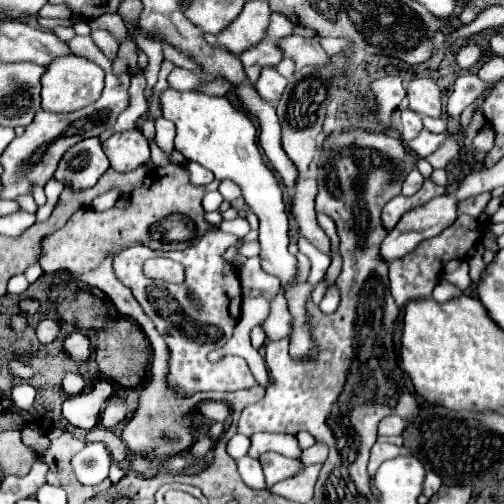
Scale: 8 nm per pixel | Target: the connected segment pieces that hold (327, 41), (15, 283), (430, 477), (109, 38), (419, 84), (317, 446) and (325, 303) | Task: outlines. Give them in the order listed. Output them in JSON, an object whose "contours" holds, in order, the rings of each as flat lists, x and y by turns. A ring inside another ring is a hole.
{"contours":[[[318,37,318,39,320,39,322,49,328,55,336,55,336,53,340,53,346,47,346,39,338,39,338,37]],[[14,275,10,281,8,281,8,293,24,293,28,287,28,281,24,275]],[[426,473,426,481,424,481,424,495,426,495,426,497,432,497,432,495,440,489,440,485,442,485,442,481,440,481,440,477,438,477,436,473]],[[93,30,90,37,109,59,116,57,119,43,110,33,104,30]],[[412,79,406,85,406,97,410,101,410,109,420,115,442,117,442,101,440,89,432,79]],[[314,443,300,455,300,459,304,461,304,467,310,463,324,463,326,457,328,457,328,445,324,443]],[[332,285,330,289,328,289,328,293,324,295,324,299,320,301,320,305,318,305,318,309,322,311,322,313,334,313,336,311,336,307,338,307,338,289]]]}

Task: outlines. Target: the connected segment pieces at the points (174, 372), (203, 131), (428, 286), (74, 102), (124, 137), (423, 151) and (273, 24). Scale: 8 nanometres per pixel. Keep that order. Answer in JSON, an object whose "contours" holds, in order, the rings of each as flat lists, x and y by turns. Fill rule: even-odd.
{"contours":[[[216,231,202,237,200,241,190,243,184,251,164,253,164,251,152,251,146,245,134,245,116,255,114,261,116,277,132,291,132,295,142,305,146,315,154,321,156,329,166,337,166,343,170,347,168,379,172,387,184,391,184,395,194,395,198,391,238,391,256,385,256,379,252,377,244,359,232,357,232,363,210,363,206,359,208,351,212,351,214,345,226,343,228,337,232,337,232,331,240,319,240,305,242,305,240,279,236,267,224,259,224,251,236,241,238,241,236,235],[156,255,178,259,178,263,184,265,186,281,182,285,174,285,174,283,148,279,142,273,142,265,148,257,156,257],[186,291,196,293,198,299,204,303,204,307,202,309,184,307]],[[164,89,160,93,162,115,176,123,176,139,174,149,180,151,186,159,200,163,210,169,218,181,230,179,240,189,248,203,248,207,260,219,260,265,266,273,280,279,280,287,284,289,284,297,288,301,288,311,292,315,292,331,290,339,290,357,292,359,314,359,316,347,310,327,310,313,306,309,306,301,312,295,314,285,294,281,298,277,298,261,288,251,288,213,282,199,282,189,274,177,274,173,264,165,260,147,256,143,256,125,250,115,238,107,234,107,226,97,212,97,206,93,190,93]],[[458,215,456,221,448,229,444,229,444,233,440,233,438,237,432,237,428,241,422,241,406,257,392,261,388,265,390,267,388,269,388,277,390,277,392,297,394,297,396,305,398,307,404,307,408,301,430,297,432,295,432,289,440,281,440,275,442,275,444,265,450,259,454,259,454,257,466,257,468,251,482,239,482,235,484,235,484,227,480,225,478,219,474,219,470,215]],[[74,55,58,57,48,65,46,73,42,75,42,109,52,113,76,111,80,107,94,103,100,97,102,87,104,87,104,71,96,63]],[[138,129,114,133,102,143,102,147,110,159,110,167,118,173,132,171,150,159,148,141]],[[422,131,416,139,412,139,410,143,406,143,414,153,418,153,420,157,426,157,426,155,430,155,430,153,434,153,436,149,438,149,438,145,446,139,448,135,446,133,442,133,442,135,434,135,434,133,430,133,430,131]],[[273,12,270,17,270,25,267,29,267,36,277,40,291,35,294,28,295,24,293,24,285,15]]]}

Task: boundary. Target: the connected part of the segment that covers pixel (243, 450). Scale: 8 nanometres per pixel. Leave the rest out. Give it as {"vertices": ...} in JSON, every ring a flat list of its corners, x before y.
{"vertices":[[234,435,228,445,226,445,226,451,230,453,232,459,240,459,248,453,248,447,250,447,250,439,244,437,244,435]]}

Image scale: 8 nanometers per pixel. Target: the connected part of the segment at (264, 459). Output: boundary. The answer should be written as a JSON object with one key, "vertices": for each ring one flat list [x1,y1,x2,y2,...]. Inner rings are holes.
{"vertices":[[272,451,260,455,260,465,264,469,264,477,266,477,268,489,278,481,296,475,302,469,302,461,300,459,288,459,288,457,284,457,280,453,272,453]]}

